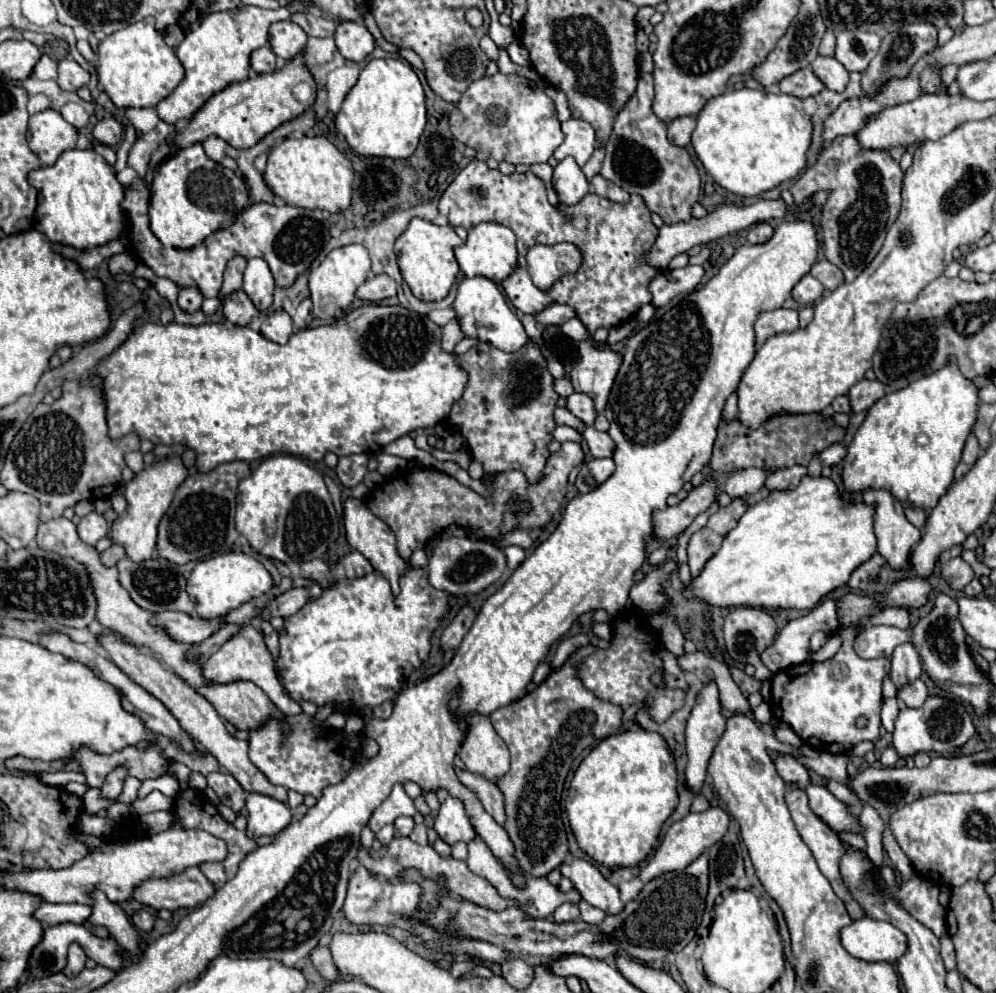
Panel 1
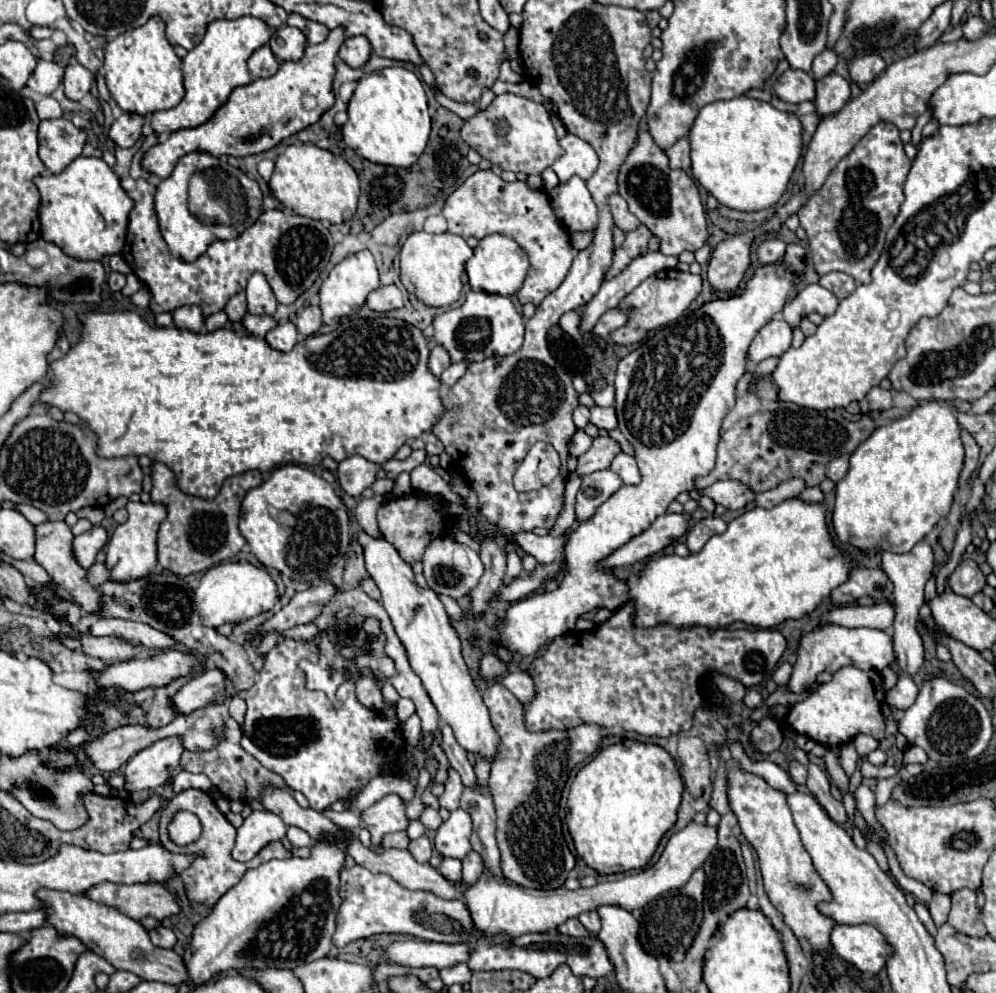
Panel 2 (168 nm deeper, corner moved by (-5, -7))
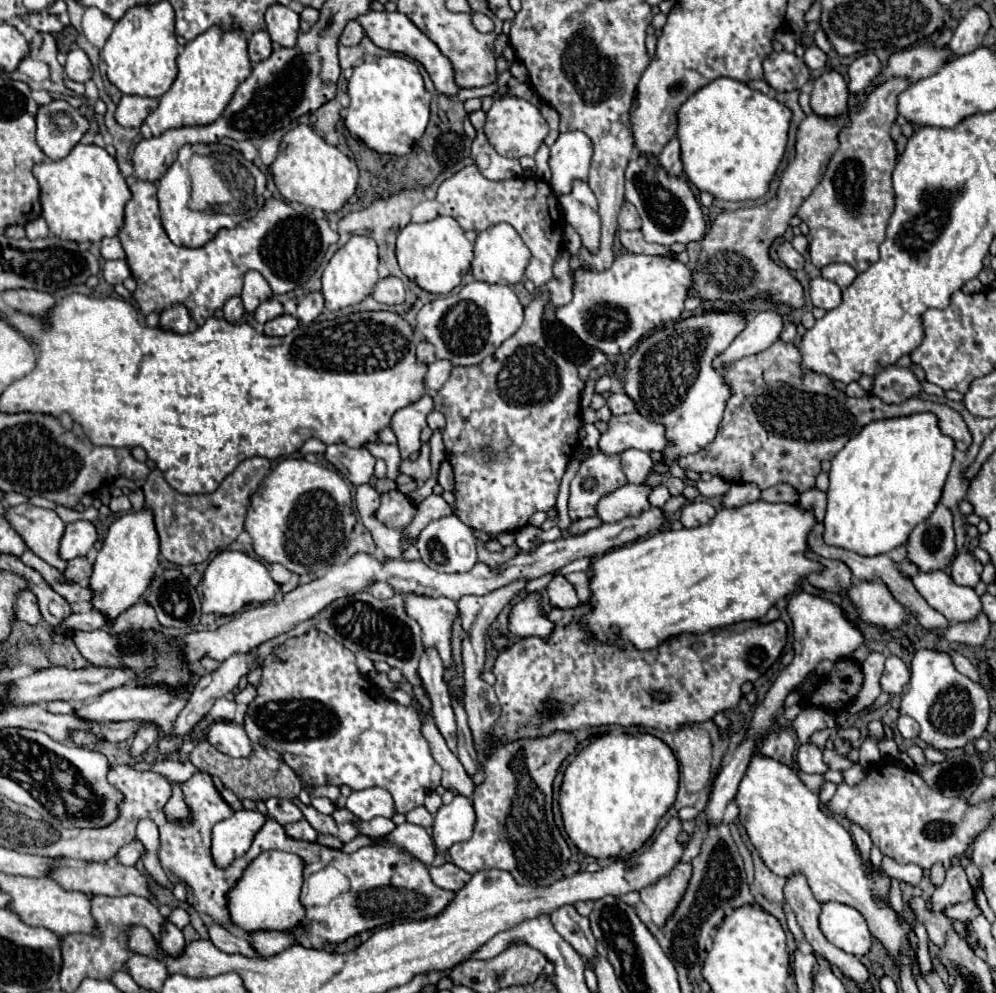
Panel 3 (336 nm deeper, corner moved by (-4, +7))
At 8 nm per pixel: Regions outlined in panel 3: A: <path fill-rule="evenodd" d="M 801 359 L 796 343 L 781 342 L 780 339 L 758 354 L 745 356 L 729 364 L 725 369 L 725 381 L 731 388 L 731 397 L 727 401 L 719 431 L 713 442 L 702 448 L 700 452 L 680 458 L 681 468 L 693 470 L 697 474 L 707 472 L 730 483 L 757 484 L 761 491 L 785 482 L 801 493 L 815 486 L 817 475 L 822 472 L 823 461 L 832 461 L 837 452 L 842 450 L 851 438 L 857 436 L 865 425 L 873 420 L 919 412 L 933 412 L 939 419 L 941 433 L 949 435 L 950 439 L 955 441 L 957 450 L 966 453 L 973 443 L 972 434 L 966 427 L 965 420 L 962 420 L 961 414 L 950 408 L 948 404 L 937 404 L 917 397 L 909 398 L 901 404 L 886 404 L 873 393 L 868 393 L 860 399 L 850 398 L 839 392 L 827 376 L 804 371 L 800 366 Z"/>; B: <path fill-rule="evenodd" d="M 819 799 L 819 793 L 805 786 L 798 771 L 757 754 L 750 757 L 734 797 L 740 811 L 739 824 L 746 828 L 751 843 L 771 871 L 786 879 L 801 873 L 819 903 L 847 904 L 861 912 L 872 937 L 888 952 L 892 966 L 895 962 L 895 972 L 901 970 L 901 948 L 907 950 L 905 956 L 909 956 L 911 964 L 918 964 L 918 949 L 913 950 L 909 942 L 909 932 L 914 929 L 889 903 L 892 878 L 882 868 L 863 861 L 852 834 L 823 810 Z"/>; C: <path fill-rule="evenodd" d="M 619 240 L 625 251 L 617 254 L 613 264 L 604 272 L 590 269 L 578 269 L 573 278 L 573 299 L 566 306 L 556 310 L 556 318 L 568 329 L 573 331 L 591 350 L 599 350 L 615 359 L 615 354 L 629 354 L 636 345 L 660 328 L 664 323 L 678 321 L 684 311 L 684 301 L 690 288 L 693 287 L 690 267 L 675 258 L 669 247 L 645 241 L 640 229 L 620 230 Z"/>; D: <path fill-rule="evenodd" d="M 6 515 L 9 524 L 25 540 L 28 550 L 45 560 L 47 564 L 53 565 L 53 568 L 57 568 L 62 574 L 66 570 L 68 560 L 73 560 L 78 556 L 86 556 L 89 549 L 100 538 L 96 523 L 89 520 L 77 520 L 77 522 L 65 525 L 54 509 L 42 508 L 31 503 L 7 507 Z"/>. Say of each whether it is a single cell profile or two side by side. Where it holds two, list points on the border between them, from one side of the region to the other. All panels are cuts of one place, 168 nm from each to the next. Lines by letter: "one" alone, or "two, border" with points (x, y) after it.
A: one
B: one
C: two, border (624, 251), (640, 254), (671, 255)
D: two, border (66, 525), (60, 538), (58, 553), (67, 560)

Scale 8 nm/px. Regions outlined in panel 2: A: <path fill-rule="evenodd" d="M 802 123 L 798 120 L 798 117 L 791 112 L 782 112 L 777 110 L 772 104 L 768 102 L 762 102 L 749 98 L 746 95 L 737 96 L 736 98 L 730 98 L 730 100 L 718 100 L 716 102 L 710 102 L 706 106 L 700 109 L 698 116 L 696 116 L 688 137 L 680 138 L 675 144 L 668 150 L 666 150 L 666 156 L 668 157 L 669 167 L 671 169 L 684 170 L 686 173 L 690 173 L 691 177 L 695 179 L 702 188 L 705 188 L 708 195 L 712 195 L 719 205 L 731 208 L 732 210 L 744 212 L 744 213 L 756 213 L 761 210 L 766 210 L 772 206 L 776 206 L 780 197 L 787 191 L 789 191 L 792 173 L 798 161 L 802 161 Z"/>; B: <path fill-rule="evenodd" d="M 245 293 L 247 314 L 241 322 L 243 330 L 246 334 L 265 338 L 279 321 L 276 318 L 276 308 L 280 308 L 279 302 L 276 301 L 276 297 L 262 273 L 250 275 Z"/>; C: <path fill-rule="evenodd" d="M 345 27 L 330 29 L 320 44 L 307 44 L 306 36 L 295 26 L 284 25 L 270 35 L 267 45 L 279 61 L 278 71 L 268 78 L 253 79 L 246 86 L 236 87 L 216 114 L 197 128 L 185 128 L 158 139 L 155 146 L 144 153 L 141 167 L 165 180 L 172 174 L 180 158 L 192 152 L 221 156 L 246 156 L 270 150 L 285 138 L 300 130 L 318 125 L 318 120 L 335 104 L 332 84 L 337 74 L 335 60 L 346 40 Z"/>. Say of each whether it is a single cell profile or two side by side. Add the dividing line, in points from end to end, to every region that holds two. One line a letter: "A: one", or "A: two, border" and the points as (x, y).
A: two, border (687, 137), (689, 142), (690, 172)
B: two, border (247, 313), (261, 314), (275, 316)
C: two, border (307, 44), (298, 59), (282, 61), (280, 63)

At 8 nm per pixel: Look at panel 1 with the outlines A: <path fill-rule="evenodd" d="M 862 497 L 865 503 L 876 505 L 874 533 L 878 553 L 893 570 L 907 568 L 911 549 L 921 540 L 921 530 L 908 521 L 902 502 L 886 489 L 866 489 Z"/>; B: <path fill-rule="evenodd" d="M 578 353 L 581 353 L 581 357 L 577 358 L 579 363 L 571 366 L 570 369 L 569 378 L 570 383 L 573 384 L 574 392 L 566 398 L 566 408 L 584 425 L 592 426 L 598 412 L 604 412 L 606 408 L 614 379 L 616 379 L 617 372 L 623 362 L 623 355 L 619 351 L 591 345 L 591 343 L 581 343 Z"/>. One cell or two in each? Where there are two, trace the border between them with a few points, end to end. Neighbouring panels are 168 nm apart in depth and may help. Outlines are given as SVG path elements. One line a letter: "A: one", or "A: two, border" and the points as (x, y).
A: one
B: two, border (574, 392), (586, 394), (592, 400), (593, 408), (597, 412)

